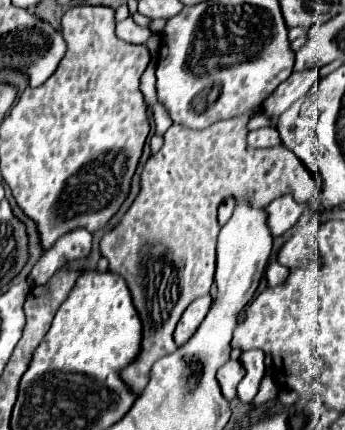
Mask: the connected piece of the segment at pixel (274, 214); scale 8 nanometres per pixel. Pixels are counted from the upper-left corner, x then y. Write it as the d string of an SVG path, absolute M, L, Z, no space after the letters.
M289 194L273 200L265 208L265 212L267 212L267 226L271 230L271 236L277 238L277 236L285 234L291 226L295 226L295 222L303 214L303 210L305 210L305 206L295 202Z

